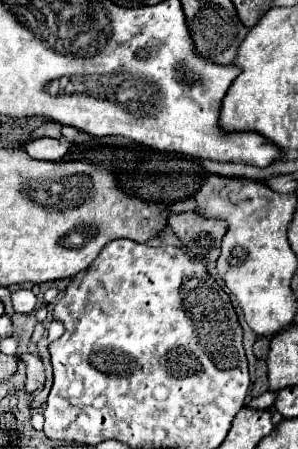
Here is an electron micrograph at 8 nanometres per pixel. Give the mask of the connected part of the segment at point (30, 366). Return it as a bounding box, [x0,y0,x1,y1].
[22,355,46,393]

